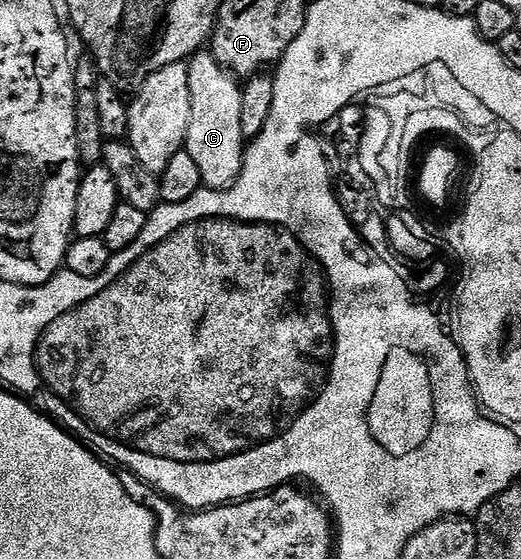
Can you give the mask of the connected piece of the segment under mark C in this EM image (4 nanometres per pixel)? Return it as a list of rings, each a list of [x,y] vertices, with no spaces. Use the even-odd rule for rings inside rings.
[[[199,53],[188,63],[188,93],[192,101],[192,117],[186,134],[186,150],[200,169],[202,186],[207,191],[224,191],[238,180],[242,171],[244,140],[240,129],[239,80],[224,70],[214,56]]]

